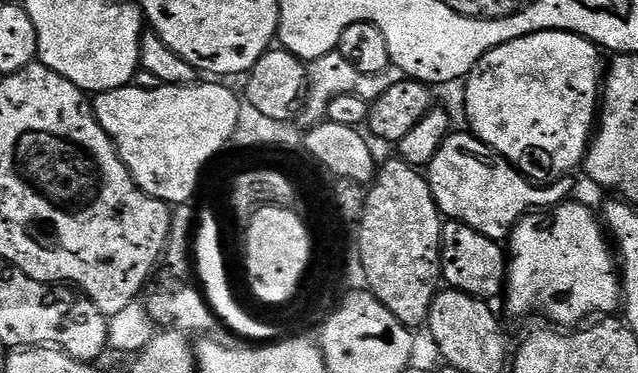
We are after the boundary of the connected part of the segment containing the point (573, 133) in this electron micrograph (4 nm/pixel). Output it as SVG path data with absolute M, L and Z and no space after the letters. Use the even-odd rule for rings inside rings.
M534 32L489 50L465 80L470 131L538 185L572 175L587 154L601 108L605 60L603 64L599 55L601 52L596 45L572 32Z

